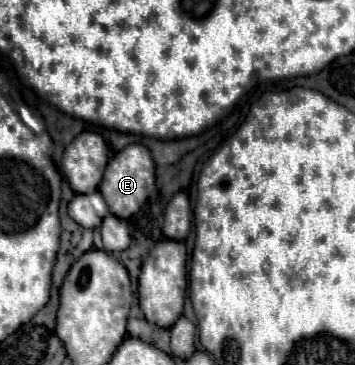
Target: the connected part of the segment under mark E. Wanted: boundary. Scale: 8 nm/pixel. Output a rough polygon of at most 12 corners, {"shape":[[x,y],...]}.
{"shape":[[132,143],[108,161],[100,193],[128,219],[154,191],[148,147]]}

